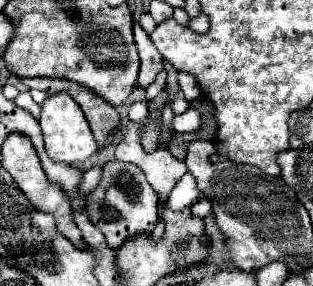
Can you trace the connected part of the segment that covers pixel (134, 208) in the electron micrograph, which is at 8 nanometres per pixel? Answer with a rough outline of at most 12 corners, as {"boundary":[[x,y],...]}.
{"boundary":[[134,164],[104,166],[90,222],[120,248],[156,228],[156,192]]}

